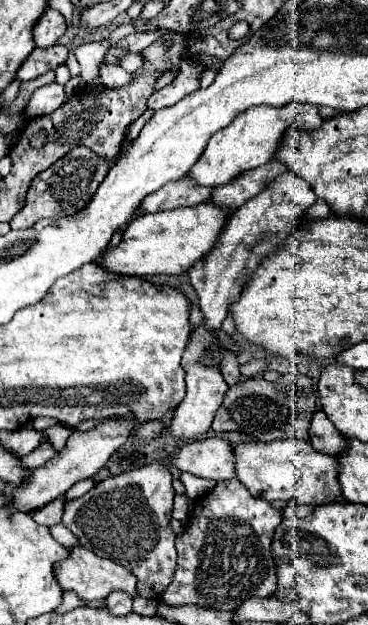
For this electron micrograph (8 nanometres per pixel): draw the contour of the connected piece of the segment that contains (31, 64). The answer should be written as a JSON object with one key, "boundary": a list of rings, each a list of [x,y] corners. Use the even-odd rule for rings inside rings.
{"boundary":[[[53,45],[49,49],[33,49],[31,55],[23,61],[23,65],[17,71],[19,81],[31,81],[39,75],[45,75],[47,71],[53,71],[59,63],[67,61],[67,47],[65,45]]]}

